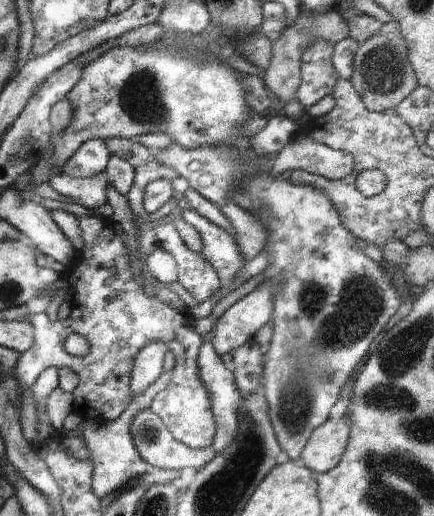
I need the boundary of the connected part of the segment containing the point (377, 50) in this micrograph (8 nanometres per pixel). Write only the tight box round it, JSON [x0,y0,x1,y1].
[350,21,418,112]

